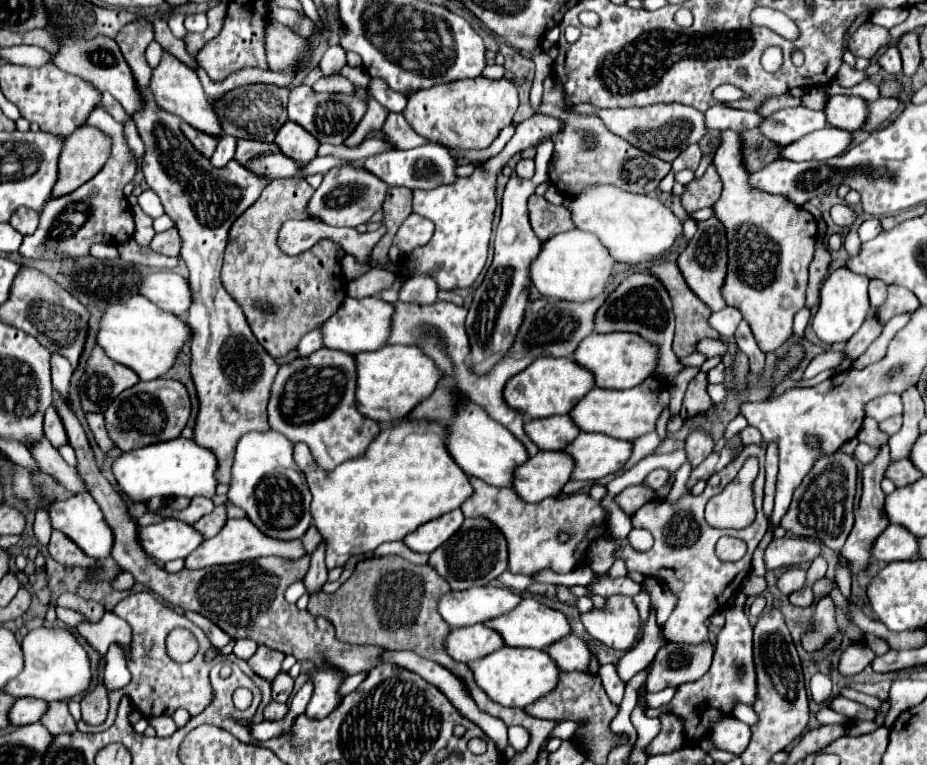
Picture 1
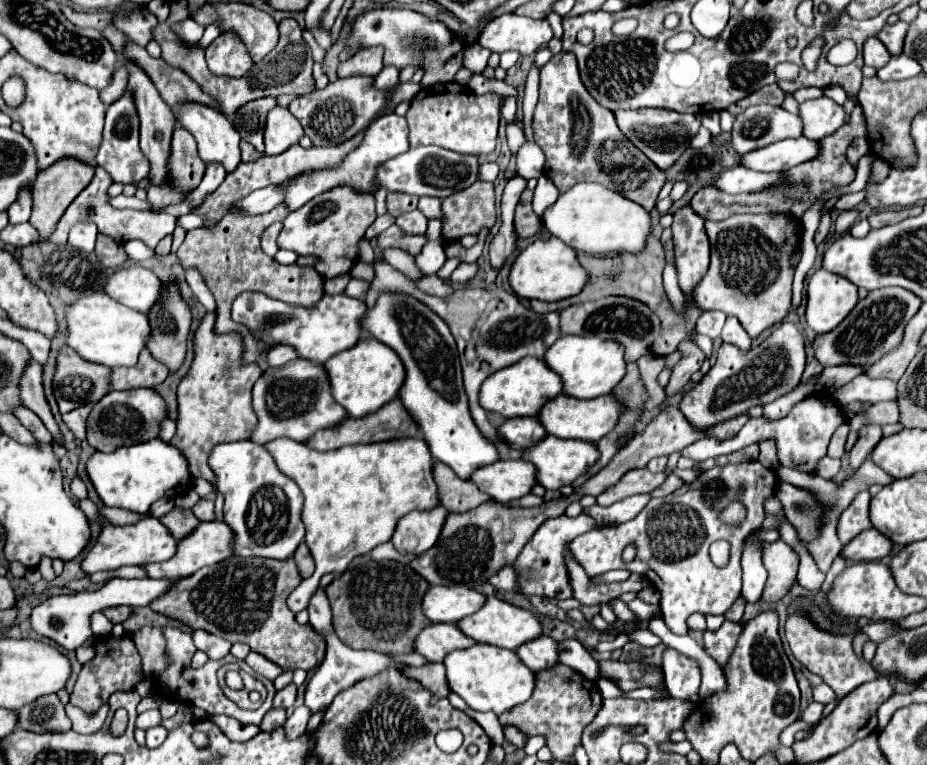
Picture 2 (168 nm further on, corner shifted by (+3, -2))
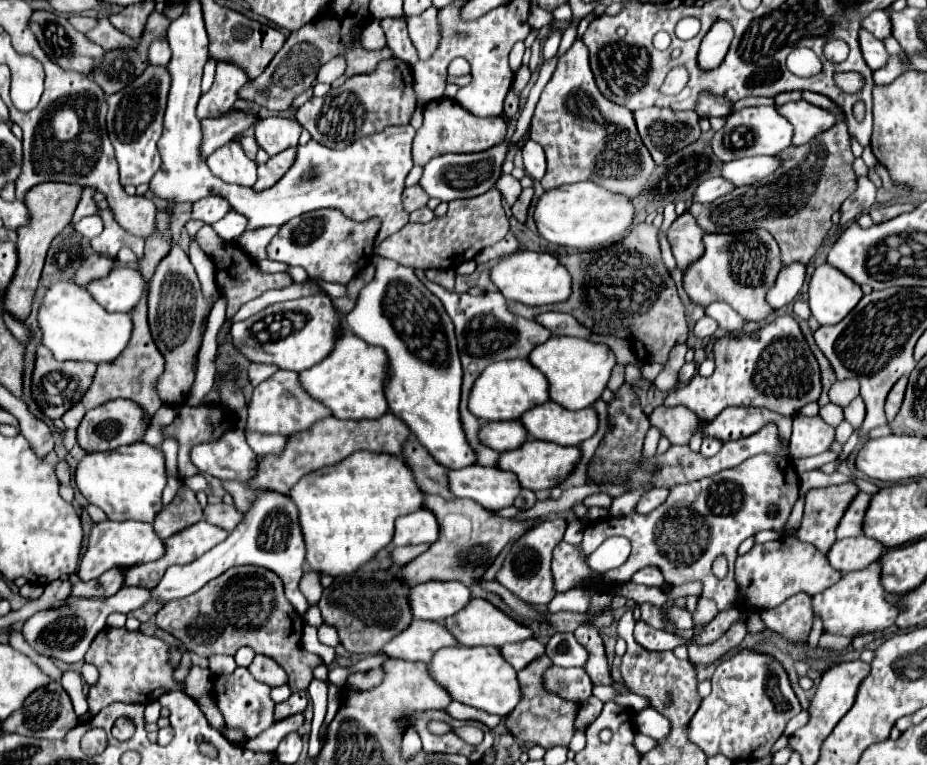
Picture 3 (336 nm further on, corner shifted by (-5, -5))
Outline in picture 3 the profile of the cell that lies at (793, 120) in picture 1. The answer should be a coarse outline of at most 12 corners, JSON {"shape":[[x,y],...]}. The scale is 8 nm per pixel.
{"shape":[[774,107],[732,111],[710,139],[724,163],[778,155],[792,127]]}

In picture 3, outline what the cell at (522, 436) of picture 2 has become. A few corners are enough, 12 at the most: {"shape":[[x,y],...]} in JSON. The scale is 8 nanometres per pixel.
{"shape":[[520,421],[482,423],[478,441],[512,451],[526,441]]}

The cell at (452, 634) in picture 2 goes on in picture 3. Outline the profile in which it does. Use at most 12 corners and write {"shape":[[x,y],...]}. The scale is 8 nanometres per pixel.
{"shape":[[414,619],[382,651],[430,663],[440,647],[456,645],[444,623]]}

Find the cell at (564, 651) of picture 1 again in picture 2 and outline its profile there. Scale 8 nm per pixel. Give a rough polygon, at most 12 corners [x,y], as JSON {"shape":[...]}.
{"shape":[[540,636],[524,644],[520,660],[534,672],[560,664],[558,642]]}

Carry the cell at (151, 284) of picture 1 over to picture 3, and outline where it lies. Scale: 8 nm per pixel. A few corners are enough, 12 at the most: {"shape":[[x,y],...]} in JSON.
{"shape":[[114,267],[86,291],[106,311],[132,311],[144,295],[132,267]]}

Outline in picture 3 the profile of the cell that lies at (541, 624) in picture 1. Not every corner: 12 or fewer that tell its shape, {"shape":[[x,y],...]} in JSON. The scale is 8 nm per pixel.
{"shape":[[484,599],[446,619],[458,645],[524,641],[532,631]]}

